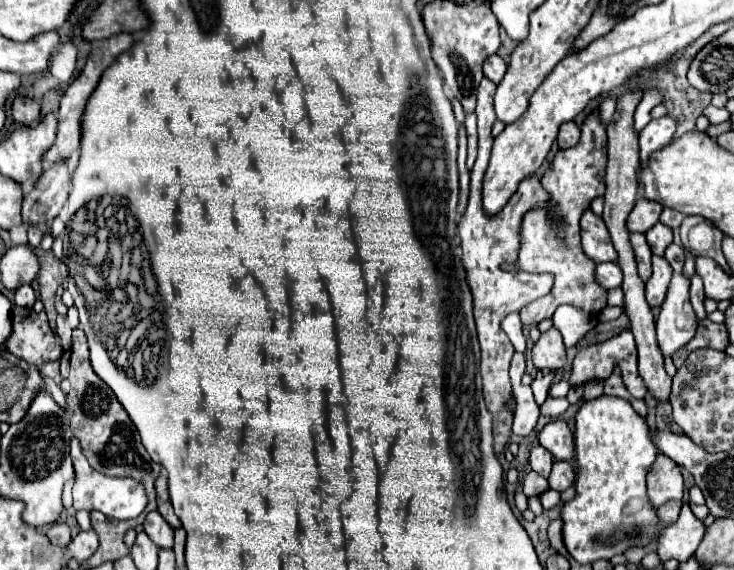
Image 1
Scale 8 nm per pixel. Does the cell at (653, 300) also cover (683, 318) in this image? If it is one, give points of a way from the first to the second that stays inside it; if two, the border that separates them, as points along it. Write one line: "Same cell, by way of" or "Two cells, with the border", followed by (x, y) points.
Two cells, with the border (661, 307), (664, 300), (666, 300), (674, 275), (674, 271), (664, 255)

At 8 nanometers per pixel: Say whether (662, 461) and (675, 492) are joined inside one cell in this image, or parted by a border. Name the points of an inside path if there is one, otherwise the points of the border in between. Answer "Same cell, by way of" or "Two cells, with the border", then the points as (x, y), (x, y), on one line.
Same cell, by way of (669, 477)

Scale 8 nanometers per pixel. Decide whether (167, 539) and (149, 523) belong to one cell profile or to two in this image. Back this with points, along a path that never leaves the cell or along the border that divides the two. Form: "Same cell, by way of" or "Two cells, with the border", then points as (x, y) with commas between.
Same cell, by way of (154, 534)

